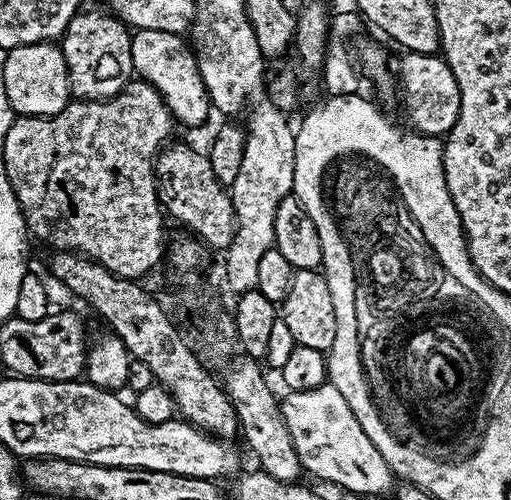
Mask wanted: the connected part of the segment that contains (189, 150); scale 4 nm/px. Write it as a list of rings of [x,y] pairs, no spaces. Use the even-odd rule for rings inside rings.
[[[175,144],[164,145],[155,158],[155,188],[159,190],[159,204],[170,220],[172,217],[180,221],[208,250],[225,251],[235,234],[235,212],[228,186],[213,175],[213,166],[202,148]]]

